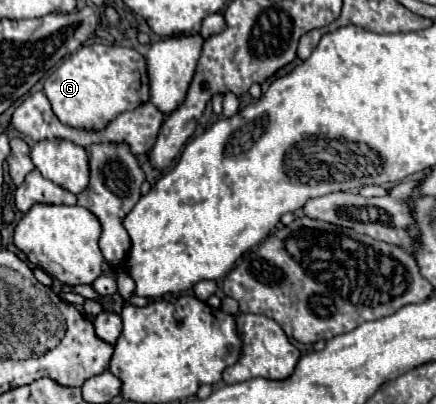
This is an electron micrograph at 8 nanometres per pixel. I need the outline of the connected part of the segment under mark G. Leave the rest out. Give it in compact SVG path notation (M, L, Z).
M108 44L82 46L45 78L43 92L62 124L92 130L104 128L120 112L136 110L148 102L146 60L132 48Z

